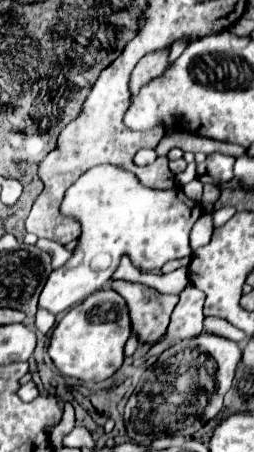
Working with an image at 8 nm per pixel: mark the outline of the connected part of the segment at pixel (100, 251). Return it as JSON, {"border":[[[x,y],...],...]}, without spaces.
{"border":[[[96,166],[88,170],[86,174],[82,174],[68,188],[60,210],[66,216],[78,218],[78,222],[82,224],[82,236],[80,236],[76,250],[72,252],[72,258],[62,268],[54,270],[48,276],[46,286],[40,294],[40,306],[50,310],[52,314],[66,312],[72,306],[76,306],[80,300],[90,296],[94,290],[102,290],[110,282],[110,276],[118,268],[122,256],[128,256],[130,262],[138,270],[144,270],[144,272],[160,270],[170,260],[190,256],[192,248],[190,248],[188,236],[190,236],[194,222],[202,216],[202,206],[198,202],[188,200],[178,186],[174,190],[150,190],[142,186],[138,178],[134,178],[134,174],[122,168],[116,168],[116,166]]]}

